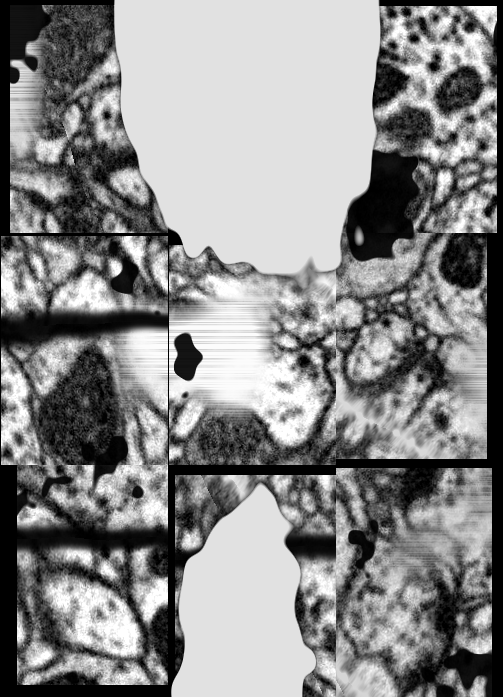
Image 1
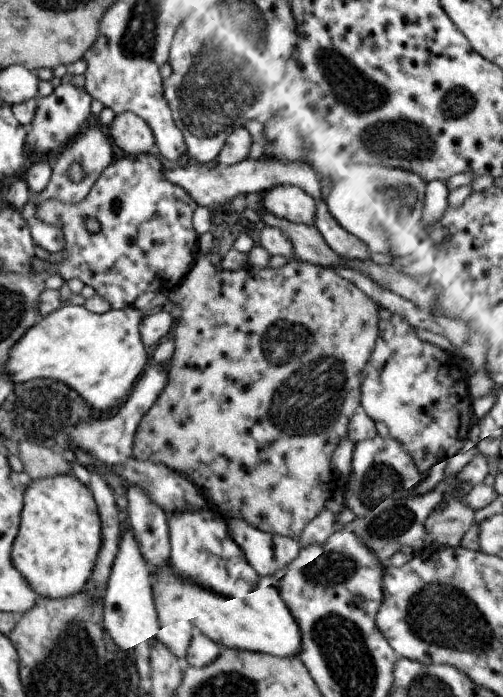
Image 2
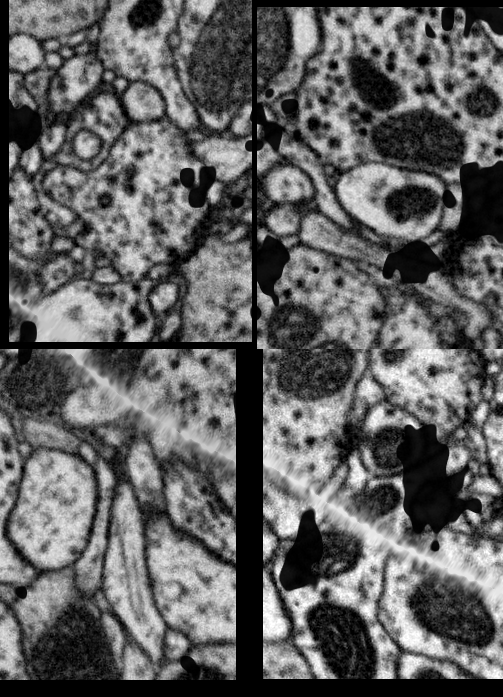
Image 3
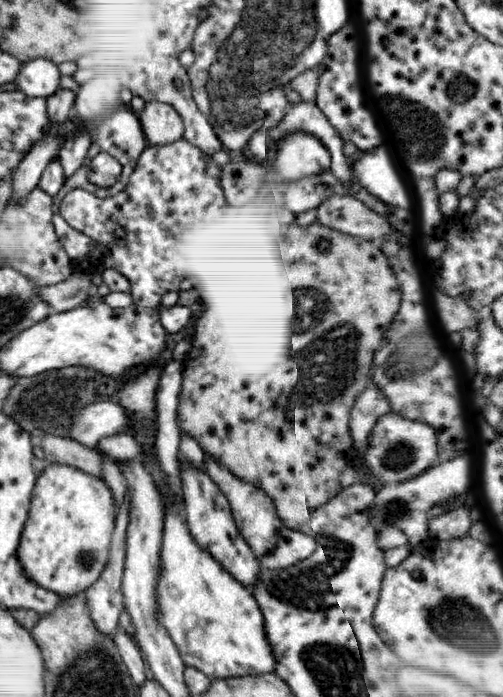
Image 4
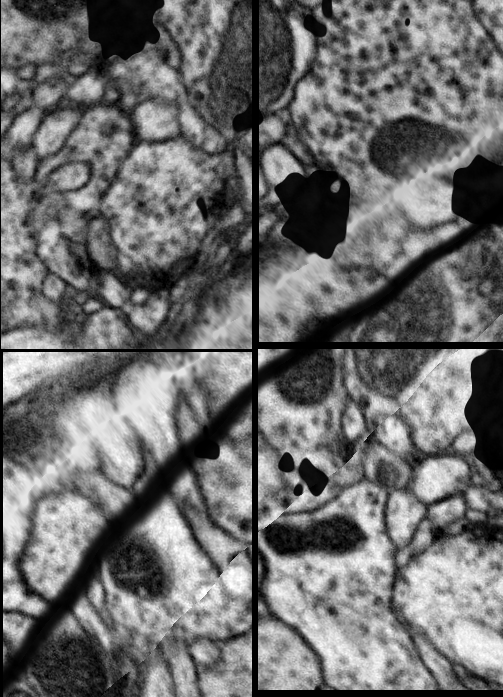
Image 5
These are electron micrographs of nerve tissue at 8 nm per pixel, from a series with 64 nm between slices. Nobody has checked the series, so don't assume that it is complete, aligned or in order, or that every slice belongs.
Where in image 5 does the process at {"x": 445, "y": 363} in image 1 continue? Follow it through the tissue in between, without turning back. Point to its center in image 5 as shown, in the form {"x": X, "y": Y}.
{"x": 158, "y": 120}

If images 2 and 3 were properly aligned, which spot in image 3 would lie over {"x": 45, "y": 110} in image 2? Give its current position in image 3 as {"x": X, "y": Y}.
{"x": 54, "y": 82}

